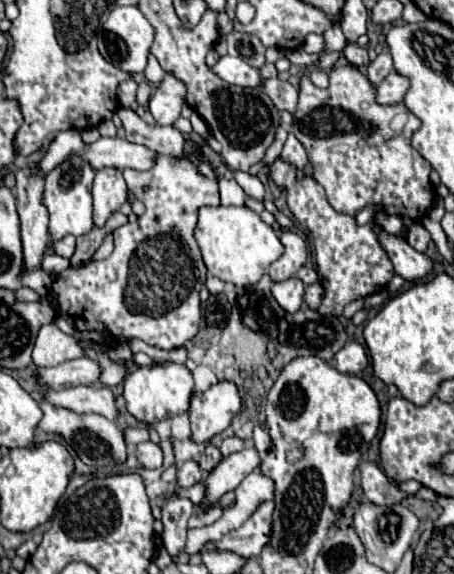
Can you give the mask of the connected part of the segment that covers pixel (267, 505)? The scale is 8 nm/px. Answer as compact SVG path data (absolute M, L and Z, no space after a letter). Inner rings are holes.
M262 502L260 508L238 528L228 532L216 542L206 542L202 550L216 550L216 552L236 552L244 558L254 558L270 540L270 526L272 526L272 510L274 502Z

